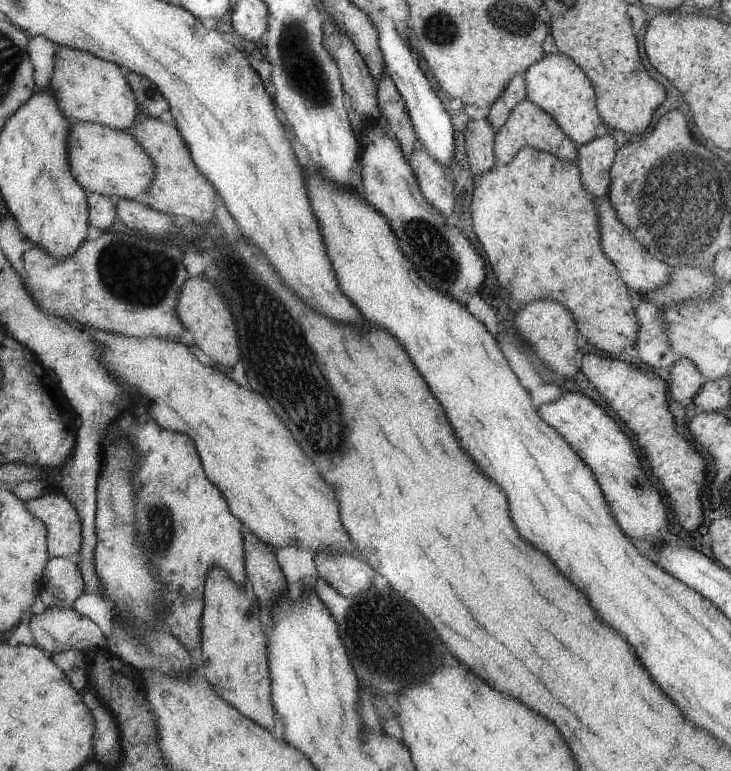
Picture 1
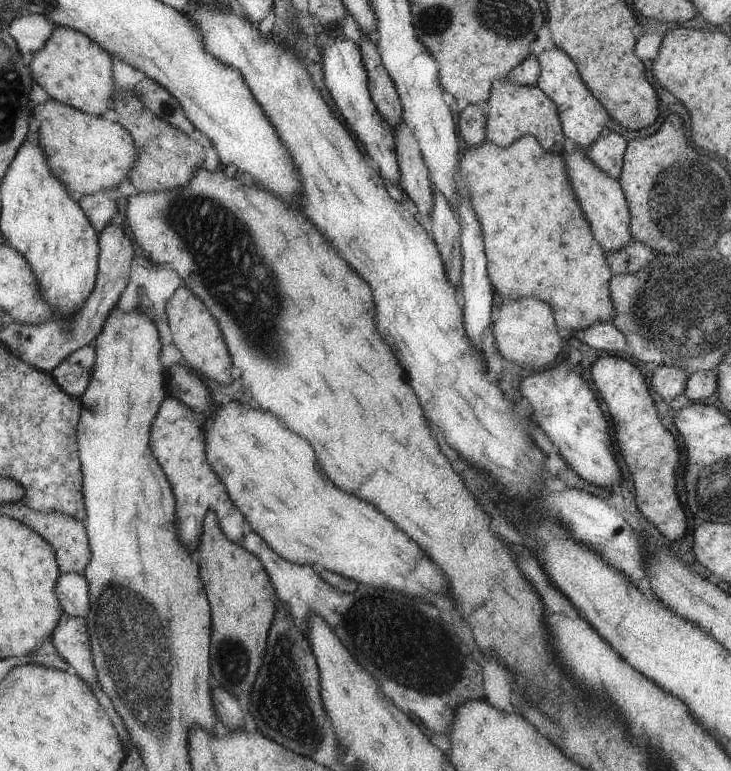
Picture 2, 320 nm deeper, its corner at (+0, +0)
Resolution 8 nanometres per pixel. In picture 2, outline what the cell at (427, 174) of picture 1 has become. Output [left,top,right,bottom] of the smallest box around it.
[430,192,463,287]

